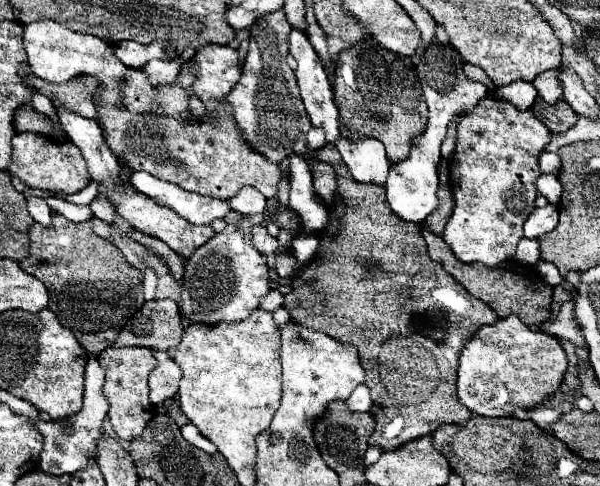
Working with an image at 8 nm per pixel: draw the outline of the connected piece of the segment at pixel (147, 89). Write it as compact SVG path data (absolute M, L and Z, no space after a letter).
M36 21L24 27L24 47L28 51L28 65L30 71L51 83L62 84L78 75L92 75L102 81L102 89L98 91L98 123L102 125L104 139L108 147L114 151L120 163L130 163L132 171L148 171L150 175L180 185L186 191L200 193L212 199L232 199L244 185L256 187L264 197L276 197L278 183L282 179L280 167L276 163L270 163L268 159L262 159L256 151L250 151L246 143L242 143L242 137L238 133L238 127L234 127L234 121L230 119L230 107L226 107L224 97L228 91L238 83L242 73L242 59L238 49L234 47L202 47L202 51L196 51L192 57L194 63L198 63L198 79L194 83L194 91L198 91L200 99L206 99L210 103L210 111L214 111L214 119L210 123L194 123L194 127L182 127L178 123L178 111L182 111L182 91L178 91L178 79L174 85L168 87L152 87L148 83L148 77L142 69L126 67L116 55L114 49L106 43L102 43L98 37L74 33L68 27L56 23L56 21Z

